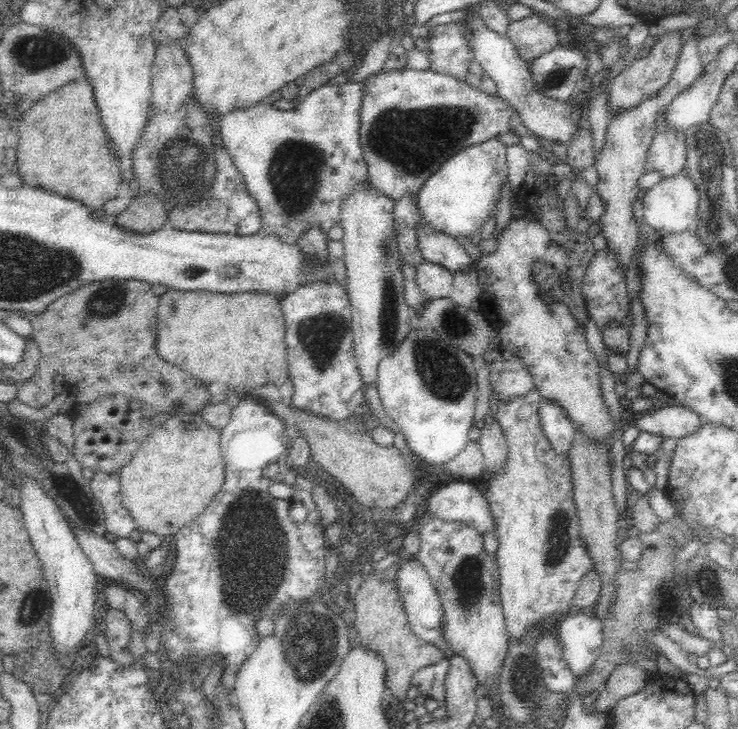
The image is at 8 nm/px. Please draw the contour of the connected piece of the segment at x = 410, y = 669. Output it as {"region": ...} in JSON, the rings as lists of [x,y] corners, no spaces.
{"region":[[[371,573],[365,578],[361,586],[358,588],[357,593],[353,597],[353,608],[355,614],[350,617],[351,623],[354,626],[357,642],[359,642],[365,648],[373,650],[376,654],[380,655],[380,658],[385,664],[385,685],[387,688],[387,698],[392,697],[398,700],[398,703],[403,703],[407,699],[408,689],[410,686],[412,676],[414,676],[417,670],[430,666],[440,662],[444,658],[444,653],[439,648],[436,648],[433,644],[428,644],[424,640],[420,640],[410,628],[405,608],[403,607],[403,600],[399,596],[397,588],[395,588],[395,581],[387,582],[387,580],[381,575],[381,573]]]}

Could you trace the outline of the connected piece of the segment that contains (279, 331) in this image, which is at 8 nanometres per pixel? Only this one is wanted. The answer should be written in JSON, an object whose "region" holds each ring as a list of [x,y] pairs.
{"region":[[[170,289],[159,296],[157,353],[204,384],[219,381],[245,390],[280,386],[288,379],[285,332],[279,298],[268,291],[234,295]]]}

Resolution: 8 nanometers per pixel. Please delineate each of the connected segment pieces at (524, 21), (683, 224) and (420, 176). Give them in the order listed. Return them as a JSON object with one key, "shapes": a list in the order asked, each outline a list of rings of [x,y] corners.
{"shapes":[[[[538,14],[512,20],[508,26],[507,37],[527,63],[550,52],[559,43],[558,31],[550,23],[550,19],[538,17]]],[[[687,171],[670,176],[670,178],[661,177],[658,184],[654,184],[652,188],[648,189],[642,199],[643,224],[651,226],[660,237],[681,234],[694,227],[699,207],[699,194],[696,185],[687,175]]],[[[408,67],[372,73],[365,79],[359,114],[360,144],[367,164],[369,182],[380,194],[394,200],[394,203],[408,192],[413,200],[417,200],[418,190],[445,160],[462,148],[509,132],[509,118],[516,114],[514,107],[498,94],[497,97],[490,97],[481,87],[478,89],[447,74]]]]}

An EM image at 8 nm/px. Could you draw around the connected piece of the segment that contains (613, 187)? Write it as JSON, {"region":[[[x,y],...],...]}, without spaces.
{"region":[[[688,32],[685,42],[686,44],[682,46],[679,53],[676,68],[664,88],[647,98],[641,106],[609,114],[608,119],[611,121],[605,133],[606,142],[595,162],[598,183],[594,188],[596,189],[595,192],[601,196],[600,200],[605,204],[604,213],[599,218],[602,232],[598,242],[599,245],[618,255],[624,270],[628,269],[637,245],[640,244],[638,240],[640,224],[634,219],[632,205],[636,201],[638,190],[641,190],[638,186],[638,180],[646,172],[646,154],[648,154],[648,148],[650,148],[654,132],[656,132],[658,114],[670,104],[670,101],[677,94],[686,90],[704,72],[705,64],[700,61],[698,38],[694,33]]]}

